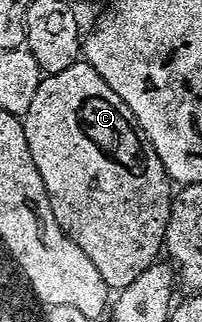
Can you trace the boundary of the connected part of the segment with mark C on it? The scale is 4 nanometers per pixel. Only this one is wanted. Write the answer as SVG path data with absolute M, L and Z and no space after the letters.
M78 61L74 65L70 65L70 69L62 69L62 73L44 75L41 78L38 93L34 93L34 102L27 113L22 116L22 122L26 141L30 145L30 155L34 157L34 163L38 165L38 173L42 177L42 183L46 185L46 193L50 197L50 209L54 213L58 225L70 237L70 241L74 241L74 245L78 245L78 249L82 249L82 253L86 253L86 257L90 257L90 261L94 261L94 269L98 269L98 273L102 273L102 281L108 288L121 289L130 285L143 270L157 262L159 255L156 254L161 254L162 248L165 246L164 234L170 219L174 196L174 187L169 180L168 170L162 165L154 145L150 145L138 117L134 117L134 113L130 113L130 105L126 105L126 101L122 101L122 97L118 97L118 93L114 93L114 89L110 89L110 85L106 85L106 81L102 81L100 74L89 63Z

